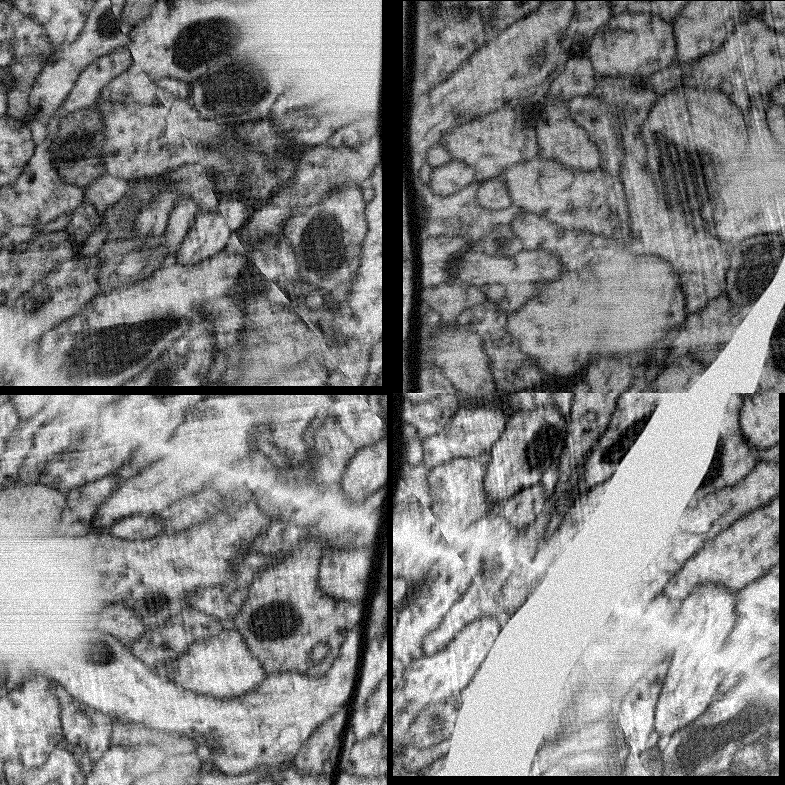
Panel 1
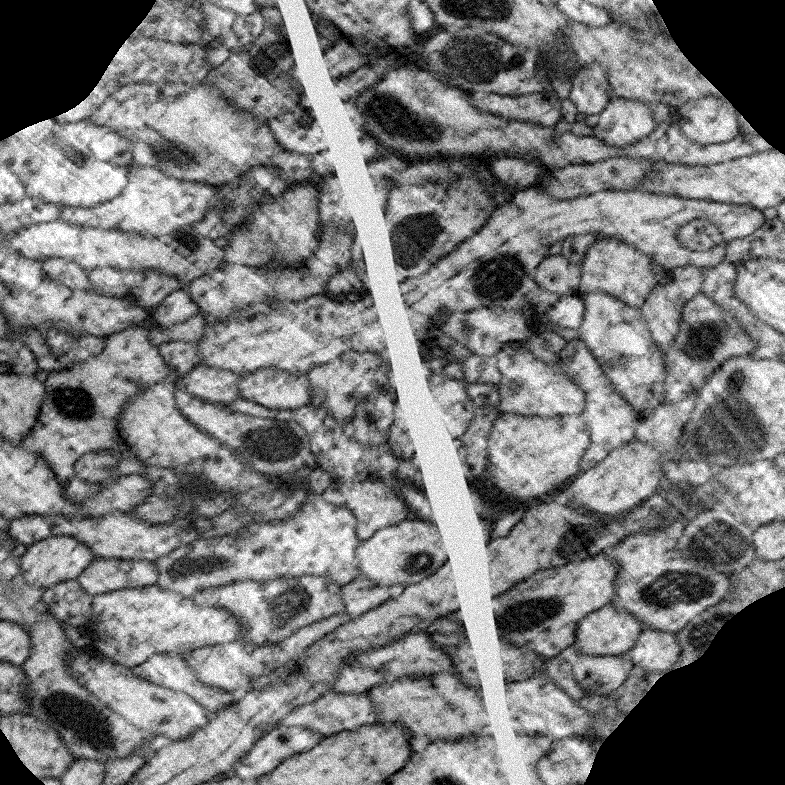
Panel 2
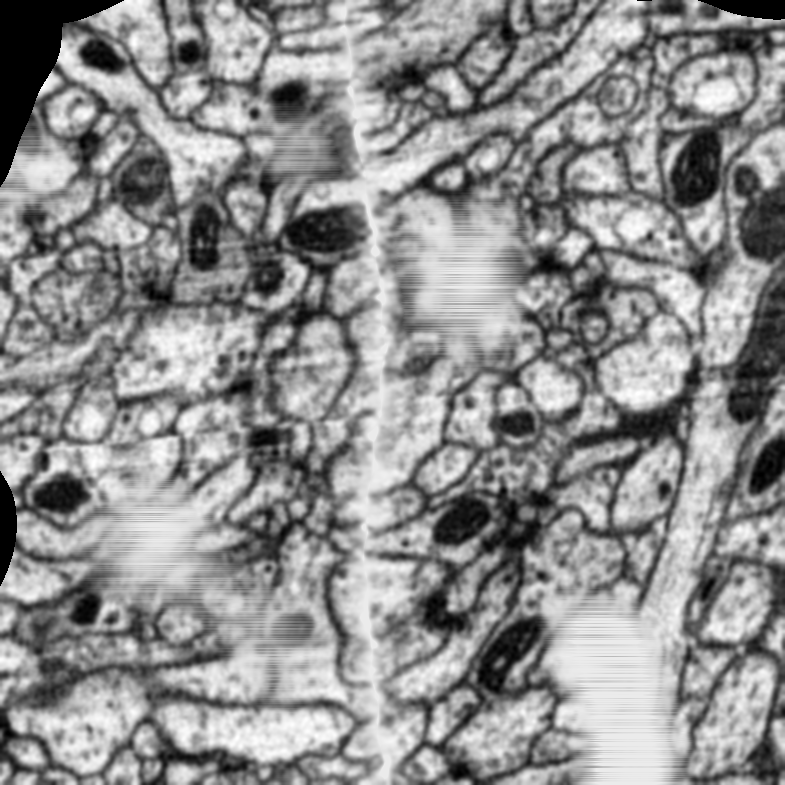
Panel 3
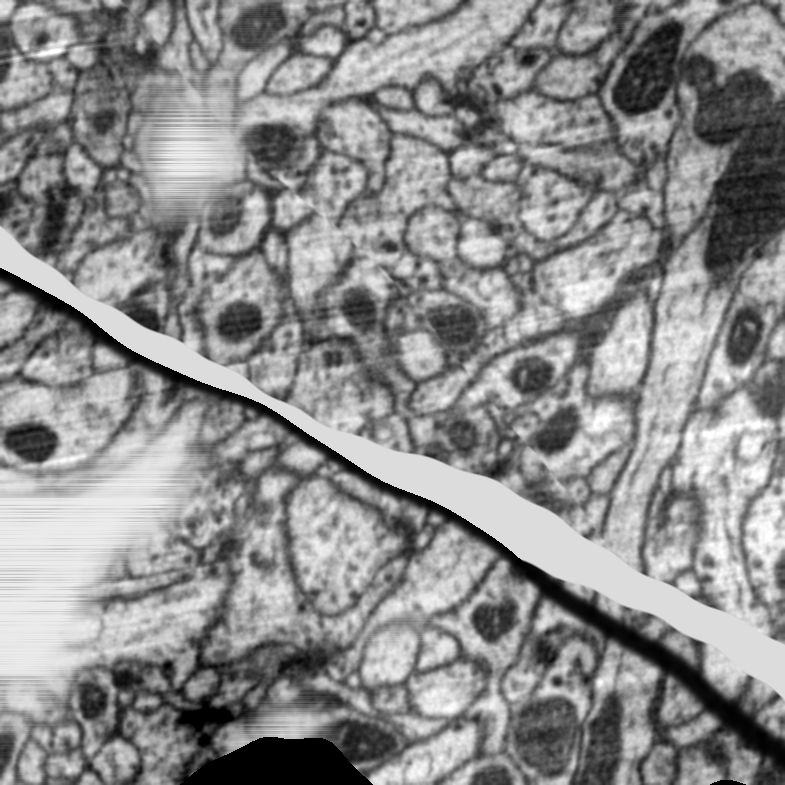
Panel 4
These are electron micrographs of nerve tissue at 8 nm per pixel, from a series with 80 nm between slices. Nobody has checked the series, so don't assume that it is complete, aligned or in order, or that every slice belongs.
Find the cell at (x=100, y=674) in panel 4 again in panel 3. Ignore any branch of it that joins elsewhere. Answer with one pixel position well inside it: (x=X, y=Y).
(x=124, y=784)

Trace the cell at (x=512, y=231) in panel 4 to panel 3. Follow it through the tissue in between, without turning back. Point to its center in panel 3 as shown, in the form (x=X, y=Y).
(x=543, y=295)

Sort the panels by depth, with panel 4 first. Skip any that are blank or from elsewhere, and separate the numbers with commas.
4, 3, 2, 1

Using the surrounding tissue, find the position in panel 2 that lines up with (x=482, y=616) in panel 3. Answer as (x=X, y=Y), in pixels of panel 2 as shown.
(x=213, y=525)

